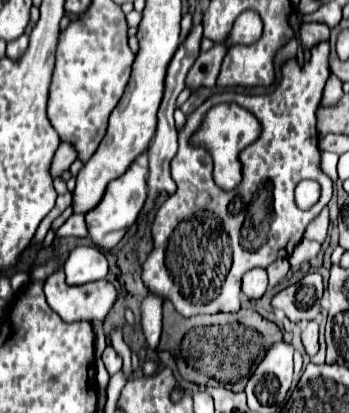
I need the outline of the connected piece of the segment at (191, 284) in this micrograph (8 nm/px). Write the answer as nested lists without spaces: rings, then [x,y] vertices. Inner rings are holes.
[[[320,42],[310,48],[310,60],[298,64],[296,58],[282,66],[282,78],[274,92],[264,96],[246,96],[236,92],[218,92],[202,102],[186,120],[186,126],[178,132],[178,154],[172,160],[172,178],[178,190],[156,210],[152,222],[152,242],[154,250],[144,262],[144,284],[150,292],[160,298],[172,300],[174,308],[190,318],[196,314],[216,314],[216,312],[238,312],[240,310],[240,278],[246,270],[268,268],[278,256],[288,258],[294,246],[302,240],[308,222],[320,214],[320,210],[332,198],[332,180],[320,170],[320,150],[318,150],[318,130],[316,130],[316,110],[322,100],[324,84],[330,76],[328,68],[328,42]],[[218,102],[236,102],[250,110],[262,124],[260,138],[250,144],[242,154],[242,182],[234,190],[222,190],[212,180],[212,160],[206,150],[192,148],[188,144],[190,136],[198,130],[206,112]],[[300,180],[316,180],[320,184],[320,200],[308,208],[300,210],[294,202],[294,188]]]

